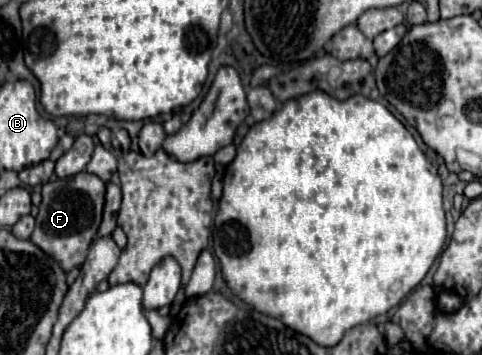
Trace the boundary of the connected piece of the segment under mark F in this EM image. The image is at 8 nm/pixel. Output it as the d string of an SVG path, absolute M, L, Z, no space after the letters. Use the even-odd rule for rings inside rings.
M78 172L66 180L48 180L42 186L42 202L38 206L36 228L32 232L32 242L60 264L64 272L80 268L88 256L90 244L96 238L98 226L102 222L106 184L90 172Z

